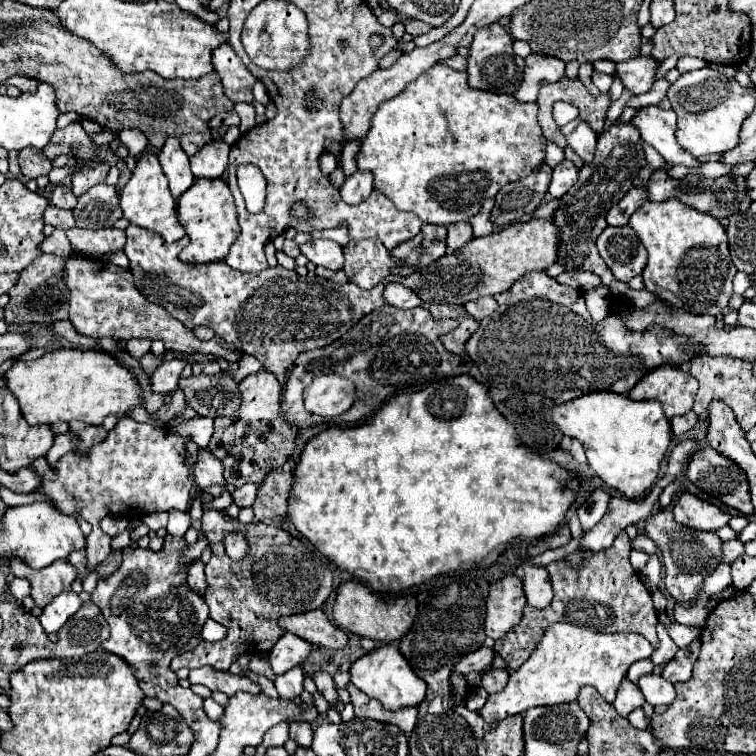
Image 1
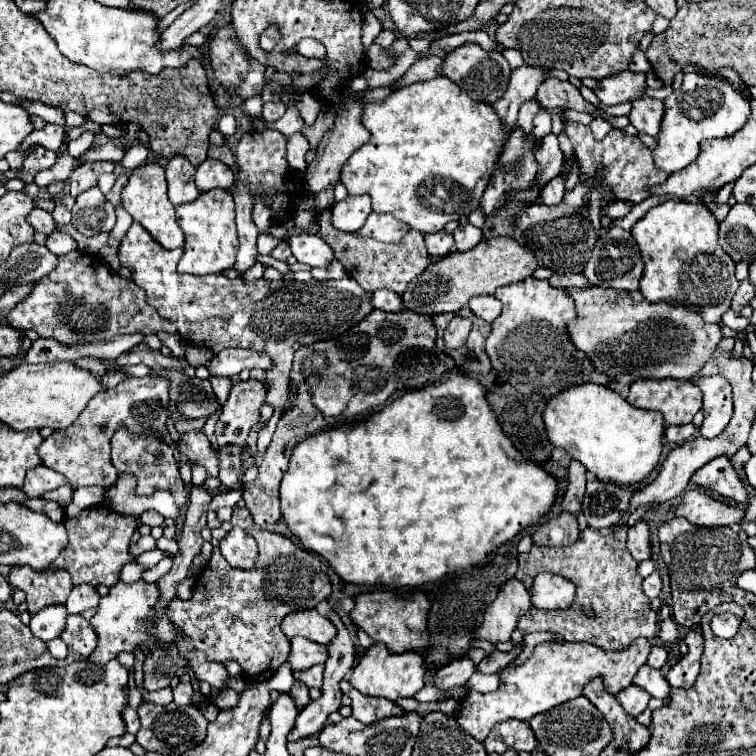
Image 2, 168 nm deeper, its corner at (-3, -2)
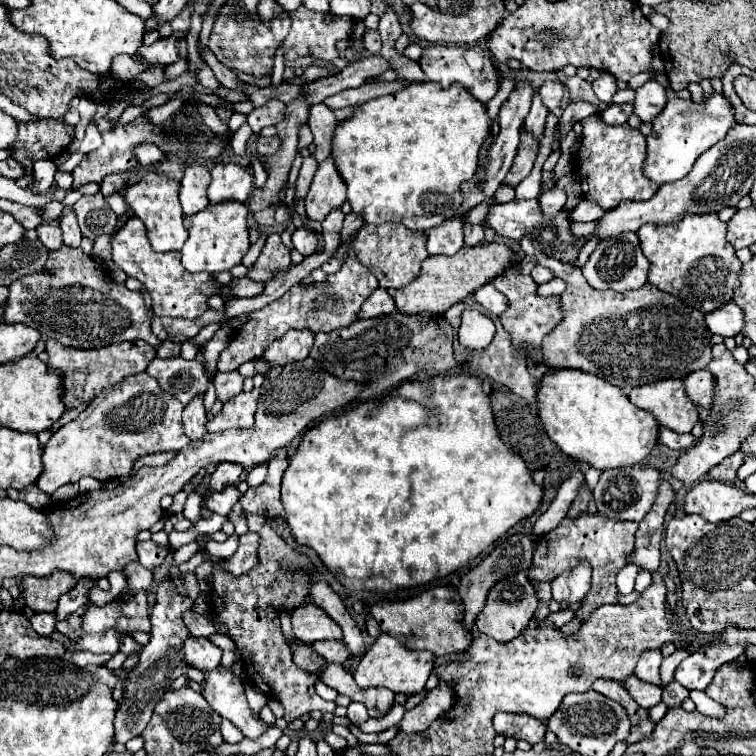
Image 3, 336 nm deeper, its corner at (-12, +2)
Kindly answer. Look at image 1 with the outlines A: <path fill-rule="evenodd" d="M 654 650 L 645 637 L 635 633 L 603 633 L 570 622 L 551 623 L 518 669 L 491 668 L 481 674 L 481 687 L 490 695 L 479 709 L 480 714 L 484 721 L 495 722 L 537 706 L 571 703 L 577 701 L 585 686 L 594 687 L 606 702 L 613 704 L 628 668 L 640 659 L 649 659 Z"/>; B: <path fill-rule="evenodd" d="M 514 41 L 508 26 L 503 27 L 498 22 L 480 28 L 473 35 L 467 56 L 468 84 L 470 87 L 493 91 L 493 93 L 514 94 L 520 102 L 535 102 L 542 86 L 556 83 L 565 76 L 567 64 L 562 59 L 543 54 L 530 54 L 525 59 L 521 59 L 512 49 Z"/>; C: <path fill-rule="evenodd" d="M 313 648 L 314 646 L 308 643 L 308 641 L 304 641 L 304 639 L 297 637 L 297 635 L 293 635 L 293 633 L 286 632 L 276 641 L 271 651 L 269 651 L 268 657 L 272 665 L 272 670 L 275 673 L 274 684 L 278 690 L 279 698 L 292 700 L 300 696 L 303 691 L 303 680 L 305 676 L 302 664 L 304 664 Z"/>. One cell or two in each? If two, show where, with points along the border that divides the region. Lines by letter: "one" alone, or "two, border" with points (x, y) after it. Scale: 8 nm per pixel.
A: two, border (510, 671), (506, 684), (498, 692), (490, 694)
B: two, border (525, 59), (520, 83), (513, 93)
C: two, border (301, 664), (299, 663), (282, 674), (275, 676)

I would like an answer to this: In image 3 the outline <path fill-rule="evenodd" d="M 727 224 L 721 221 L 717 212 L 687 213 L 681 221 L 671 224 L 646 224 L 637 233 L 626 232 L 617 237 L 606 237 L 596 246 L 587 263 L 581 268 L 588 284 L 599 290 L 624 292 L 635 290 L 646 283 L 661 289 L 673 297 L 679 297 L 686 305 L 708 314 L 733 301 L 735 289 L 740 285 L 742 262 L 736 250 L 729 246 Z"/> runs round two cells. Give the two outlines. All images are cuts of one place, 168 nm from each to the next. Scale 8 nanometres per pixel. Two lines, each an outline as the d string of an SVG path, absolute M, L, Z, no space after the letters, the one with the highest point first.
M717 212L687 213L677 223L646 224L638 230L637 235L641 249L650 261L647 283L672 294L673 297L679 297L686 305L695 307L705 314L716 312L716 309L733 301L735 289L740 285L743 263L738 259L736 250L729 246L726 240L727 224L720 220Z
M626 232L617 237L603 238L581 270L591 287L624 292L639 289L647 283L650 261L641 249L637 233Z

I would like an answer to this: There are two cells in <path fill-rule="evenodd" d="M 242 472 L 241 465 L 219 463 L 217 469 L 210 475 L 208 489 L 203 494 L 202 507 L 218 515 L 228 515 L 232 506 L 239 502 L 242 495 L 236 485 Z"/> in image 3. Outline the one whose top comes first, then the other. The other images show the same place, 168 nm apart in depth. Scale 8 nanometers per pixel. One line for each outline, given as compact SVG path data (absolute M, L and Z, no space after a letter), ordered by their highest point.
M228 462L219 463L217 469L210 475L208 481L208 489L203 494L203 498L207 498L212 493L224 491L224 489L231 487L238 483L238 477L243 472L241 465L232 464Z
M231 485L224 491L212 493L212 495L205 498L202 507L208 508L209 512L226 516L230 513L232 506L239 502L241 495L242 493L238 490L237 485Z

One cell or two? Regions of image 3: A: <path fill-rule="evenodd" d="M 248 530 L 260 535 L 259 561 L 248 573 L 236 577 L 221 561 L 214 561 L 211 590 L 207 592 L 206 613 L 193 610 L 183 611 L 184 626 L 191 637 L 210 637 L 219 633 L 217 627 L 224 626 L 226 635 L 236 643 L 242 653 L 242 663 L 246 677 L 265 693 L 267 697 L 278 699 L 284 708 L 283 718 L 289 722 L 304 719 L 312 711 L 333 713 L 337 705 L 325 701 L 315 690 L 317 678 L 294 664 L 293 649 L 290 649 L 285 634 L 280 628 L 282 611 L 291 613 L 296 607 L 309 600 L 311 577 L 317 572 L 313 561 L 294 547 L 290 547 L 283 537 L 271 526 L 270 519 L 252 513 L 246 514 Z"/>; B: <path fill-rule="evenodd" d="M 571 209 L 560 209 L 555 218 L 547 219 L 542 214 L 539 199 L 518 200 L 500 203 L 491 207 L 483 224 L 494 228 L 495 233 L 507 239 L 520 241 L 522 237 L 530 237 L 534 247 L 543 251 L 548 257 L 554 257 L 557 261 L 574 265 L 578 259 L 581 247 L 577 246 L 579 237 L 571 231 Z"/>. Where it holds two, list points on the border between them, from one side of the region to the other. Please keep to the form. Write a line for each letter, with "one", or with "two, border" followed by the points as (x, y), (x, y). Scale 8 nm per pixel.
A: one
B: one

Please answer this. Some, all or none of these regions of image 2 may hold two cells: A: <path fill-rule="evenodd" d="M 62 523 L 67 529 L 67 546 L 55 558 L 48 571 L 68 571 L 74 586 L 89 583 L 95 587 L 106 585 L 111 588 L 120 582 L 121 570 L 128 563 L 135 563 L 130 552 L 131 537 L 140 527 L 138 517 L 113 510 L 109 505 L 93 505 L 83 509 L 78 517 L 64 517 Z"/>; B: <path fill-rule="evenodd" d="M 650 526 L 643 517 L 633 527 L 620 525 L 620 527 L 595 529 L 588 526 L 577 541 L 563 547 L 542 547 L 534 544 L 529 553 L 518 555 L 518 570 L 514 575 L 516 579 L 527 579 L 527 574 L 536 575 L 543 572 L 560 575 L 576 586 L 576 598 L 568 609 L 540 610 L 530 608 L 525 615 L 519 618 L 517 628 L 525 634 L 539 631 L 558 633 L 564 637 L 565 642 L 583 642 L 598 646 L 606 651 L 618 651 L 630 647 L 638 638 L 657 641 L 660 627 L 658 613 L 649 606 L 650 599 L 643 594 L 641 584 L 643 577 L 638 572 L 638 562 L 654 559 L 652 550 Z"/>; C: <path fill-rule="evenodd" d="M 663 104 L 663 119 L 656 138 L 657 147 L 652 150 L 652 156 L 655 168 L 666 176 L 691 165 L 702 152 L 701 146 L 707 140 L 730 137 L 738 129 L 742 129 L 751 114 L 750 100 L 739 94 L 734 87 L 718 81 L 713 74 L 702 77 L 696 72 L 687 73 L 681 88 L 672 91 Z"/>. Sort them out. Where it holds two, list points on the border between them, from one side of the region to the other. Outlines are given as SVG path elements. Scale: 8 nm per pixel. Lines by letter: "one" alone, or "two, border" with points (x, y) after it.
A: one
B: two, border (628, 527), (625, 544), (630, 555), (637, 562)
C: one

